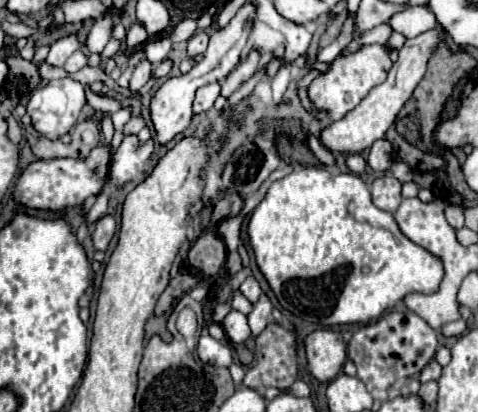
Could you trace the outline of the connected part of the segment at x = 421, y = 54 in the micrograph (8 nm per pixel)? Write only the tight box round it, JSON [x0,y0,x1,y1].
[321,28,447,154]

